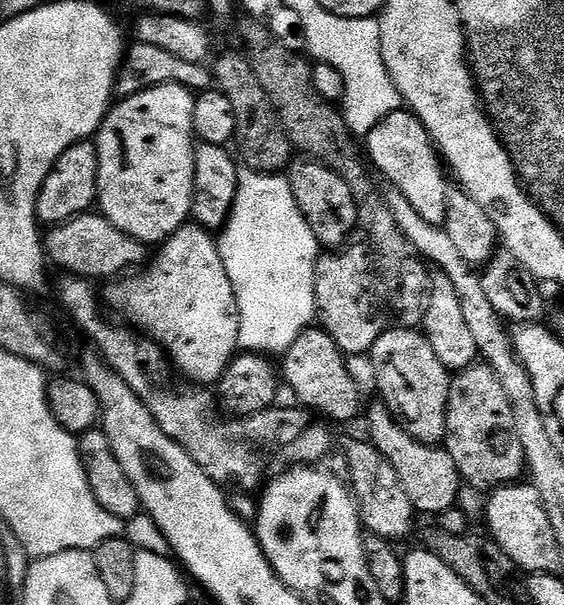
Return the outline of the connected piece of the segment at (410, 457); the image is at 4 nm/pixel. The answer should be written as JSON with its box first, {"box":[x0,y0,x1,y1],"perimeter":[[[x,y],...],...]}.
{"box":[367,402,462,514],"perimeter":[[[383,402],[367,405],[368,433],[367,439],[394,466],[394,474],[398,474],[398,482],[402,490],[406,490],[406,498],[414,505],[417,513],[433,512],[439,514],[457,507],[459,488],[462,485],[458,466],[454,466],[454,458],[450,458],[447,448],[434,444],[418,442],[400,427],[395,416]]]}

